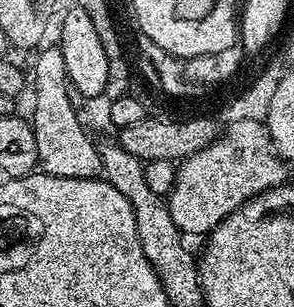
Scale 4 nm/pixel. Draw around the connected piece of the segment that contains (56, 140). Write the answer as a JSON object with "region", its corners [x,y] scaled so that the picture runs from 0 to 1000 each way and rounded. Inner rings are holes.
{"region":[[[143,153],[122,173],[126,199],[112,208],[112,248],[105,235],[105,300],[112,287],[112,378],[105,401],[119,436],[119,469],[126,476],[126,515],[136,557],[156,560],[163,573],[197,573],[201,580],[296,580],[313,586],[347,570],[344,502],[333,472],[316,472],[310,446],[289,433],[289,417],[276,407],[265,355],[241,345],[228,326],[224,290],[238,280],[228,254],[228,228],[214,215],[214,176],[204,153]]]}

